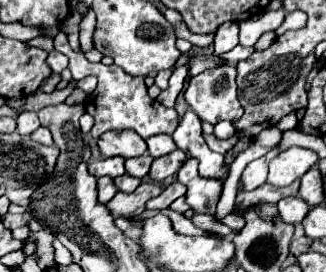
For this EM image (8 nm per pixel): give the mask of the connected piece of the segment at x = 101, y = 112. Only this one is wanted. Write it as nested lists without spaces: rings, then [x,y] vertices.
[[[65,32],[57,34],[55,50],[63,52],[69,58],[69,70],[73,74],[73,80],[81,80],[81,78],[91,76],[91,74],[99,78],[99,84],[97,84],[95,92],[89,94],[87,100],[85,100],[87,112],[95,118],[95,126],[91,130],[91,138],[99,140],[101,134],[105,134],[109,130],[125,130],[125,128],[135,130],[141,138],[149,138],[149,136],[159,134],[159,132],[163,132],[163,134],[173,134],[175,132],[177,120],[179,120],[175,108],[167,108],[167,106],[159,104],[157,100],[149,98],[147,86],[145,86],[141,76],[129,76],[125,70],[117,68],[115,64],[113,66],[103,66],[101,62],[99,64],[89,62],[83,52],[75,52],[69,46]]]

